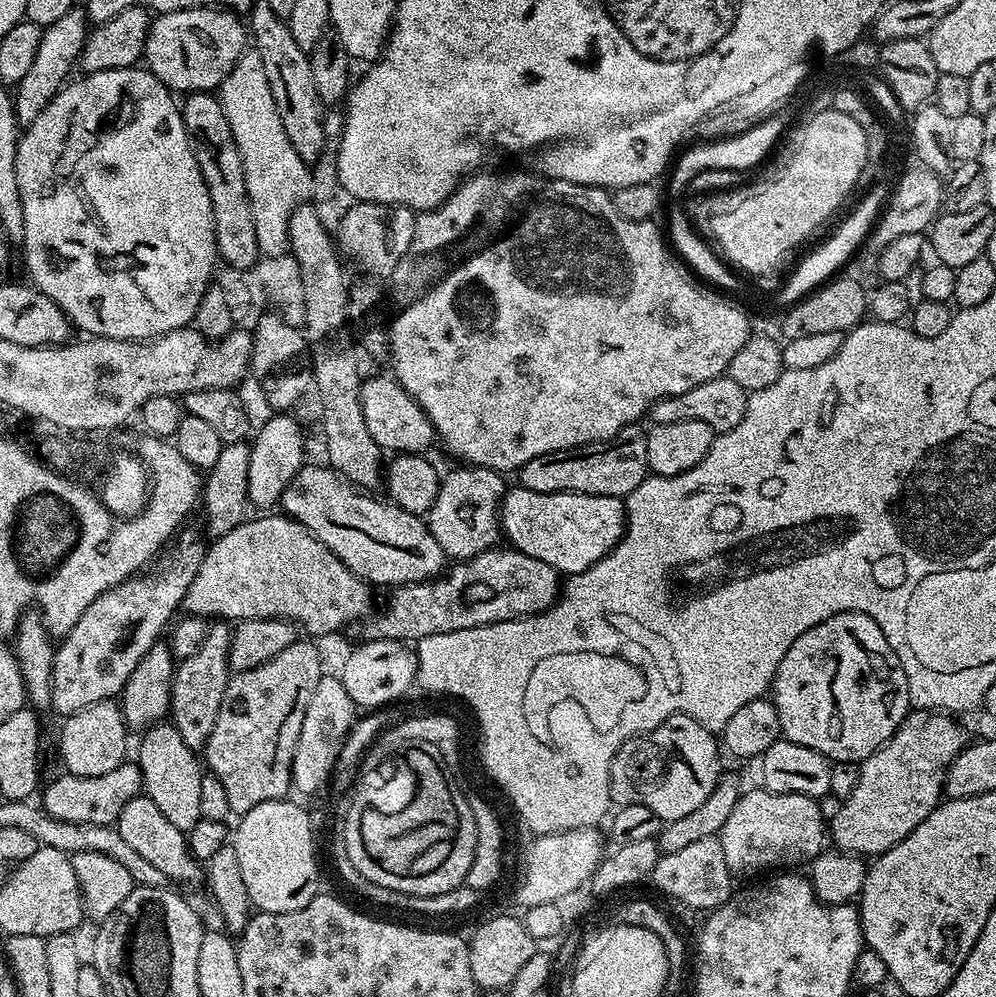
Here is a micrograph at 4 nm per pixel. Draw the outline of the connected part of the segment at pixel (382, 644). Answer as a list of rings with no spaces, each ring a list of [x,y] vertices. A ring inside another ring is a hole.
[[[369,640],[360,645],[344,660],[344,669],[338,672],[346,686],[346,694],[364,710],[388,706],[408,687],[416,684],[416,654],[407,643],[398,640]]]

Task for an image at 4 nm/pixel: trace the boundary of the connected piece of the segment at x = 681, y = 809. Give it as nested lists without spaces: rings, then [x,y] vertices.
[[[675,715],[666,718],[666,722],[662,722],[646,734],[626,741],[618,750],[608,783],[612,803],[616,806],[625,804],[646,806],[646,810],[654,810],[654,814],[661,822],[686,818],[686,814],[698,810],[698,806],[702,806],[702,802],[710,798],[714,786],[719,782],[722,775],[720,756],[722,757],[721,745],[710,729],[703,728],[697,720],[689,716]]]

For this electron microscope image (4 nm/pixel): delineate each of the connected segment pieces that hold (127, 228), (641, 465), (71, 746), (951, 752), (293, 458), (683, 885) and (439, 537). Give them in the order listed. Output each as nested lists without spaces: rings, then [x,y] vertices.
[[[133,66],[122,70],[89,72],[81,77],[81,80],[73,79],[61,88],[59,94],[48,103],[46,110],[42,110],[34,122],[26,125],[17,142],[18,194],[21,195],[22,218],[25,219],[22,243],[24,260],[32,275],[31,283],[46,293],[75,327],[77,324],[84,331],[81,333],[89,337],[105,336],[115,340],[155,340],[157,336],[191,325],[194,310],[198,310],[198,302],[210,287],[210,281],[217,271],[214,210],[210,206],[210,192],[202,178],[202,170],[198,170],[198,162],[194,158],[194,150],[190,146],[177,101],[153,72],[143,66]]]
[[[639,423],[627,424],[618,434],[596,444],[542,454],[518,469],[519,487],[539,492],[577,492],[627,498],[650,475],[646,462],[647,431]]]
[[[111,699],[94,702],[94,706],[86,706],[80,712],[74,713],[63,721],[64,729],[60,732],[60,760],[65,764],[66,772],[70,775],[92,776],[107,774],[124,763],[128,752],[129,729],[124,722],[124,714]]]
[[[912,710],[898,726],[898,730],[870,758],[859,765],[860,773],[856,779],[850,798],[842,801],[838,818],[830,822],[830,840],[837,849],[861,858],[875,858],[881,852],[890,850],[910,830],[914,830],[927,818],[937,804],[941,803],[944,791],[944,772],[954,762],[954,758],[964,749],[966,737],[959,719],[943,712],[931,710]]]
[[[273,414],[264,424],[255,429],[248,453],[250,454],[250,466],[246,478],[246,490],[249,505],[253,509],[260,508],[256,510],[275,509],[288,483],[306,464],[304,436],[300,433],[299,422],[292,417],[292,414]]]
[[[719,836],[702,838],[682,850],[663,853],[654,866],[650,880],[651,883],[656,883],[658,891],[665,892],[670,899],[677,900],[688,908],[720,908],[734,892],[734,875],[727,868],[725,851],[722,850]]]
[[[456,467],[460,468],[443,473],[438,498],[434,498],[434,506],[426,514],[426,523],[438,546],[442,546],[445,557],[459,562],[482,554],[501,543],[499,510],[506,483],[504,484],[505,477],[493,468]]]

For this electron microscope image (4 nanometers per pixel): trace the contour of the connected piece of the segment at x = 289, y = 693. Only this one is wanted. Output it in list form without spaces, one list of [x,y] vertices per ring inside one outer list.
[[[308,638],[296,639],[282,650],[282,654],[274,654],[270,662],[262,662],[260,666],[228,677],[222,706],[218,706],[218,718],[214,718],[214,728],[202,749],[202,760],[207,771],[222,782],[230,810],[237,817],[254,810],[254,806],[262,806],[262,802],[285,799],[292,788],[292,759],[302,730],[302,718],[310,697],[314,695],[314,686],[318,686],[322,675],[320,652],[311,644],[311,639],[304,639]]]

